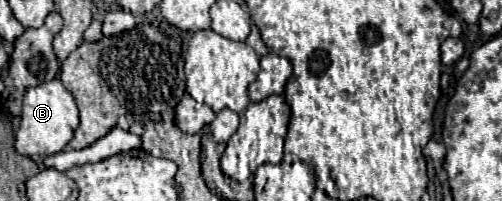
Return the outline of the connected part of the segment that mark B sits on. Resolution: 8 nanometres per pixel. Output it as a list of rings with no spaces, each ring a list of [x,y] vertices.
[[[52,79],[50,83],[42,83],[38,87],[28,87],[22,101],[20,127],[16,131],[16,151],[28,157],[48,157],[60,153],[68,147],[78,123],[76,101],[60,79]]]

